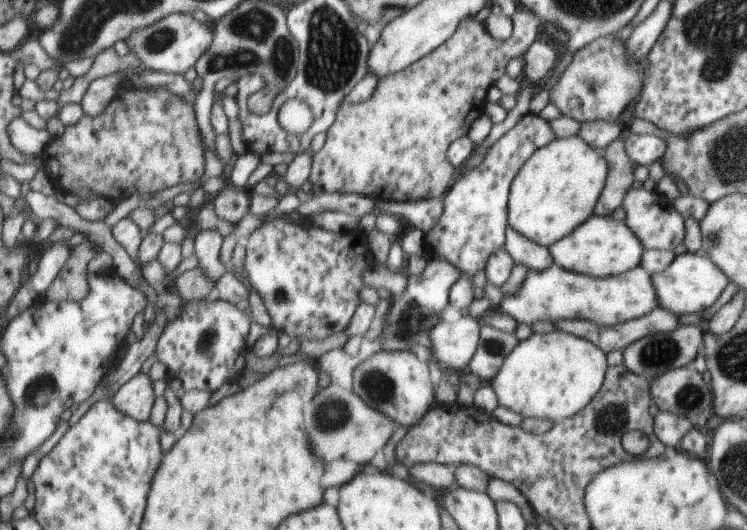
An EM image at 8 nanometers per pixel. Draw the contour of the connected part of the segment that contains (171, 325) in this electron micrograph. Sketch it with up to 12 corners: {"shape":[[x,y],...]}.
{"shape":[[214,296],[184,302],[153,360],[181,388],[217,390],[243,368],[249,320]]}

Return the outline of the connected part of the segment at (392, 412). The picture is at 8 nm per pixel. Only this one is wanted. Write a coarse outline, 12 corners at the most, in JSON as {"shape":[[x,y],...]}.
{"shape":[[380,349],[351,373],[352,391],[395,424],[433,404],[427,364]]}

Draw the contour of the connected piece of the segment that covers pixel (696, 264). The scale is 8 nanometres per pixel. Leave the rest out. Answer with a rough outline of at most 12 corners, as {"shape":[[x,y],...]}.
{"shape":[[702,252],[650,275],[657,309],[709,308],[729,282]]}

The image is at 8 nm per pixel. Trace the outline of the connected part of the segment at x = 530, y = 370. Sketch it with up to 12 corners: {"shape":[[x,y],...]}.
{"shape":[[557,330],[515,344],[497,406],[558,423],[599,392],[605,354]]}

